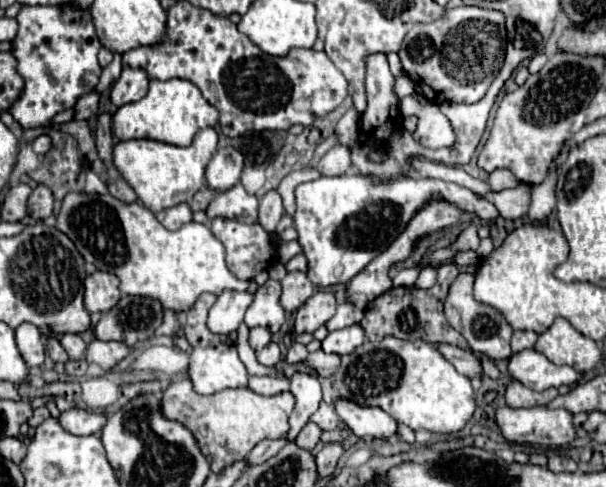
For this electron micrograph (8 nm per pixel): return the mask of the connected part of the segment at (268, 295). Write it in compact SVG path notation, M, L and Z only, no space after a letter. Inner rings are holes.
M268 279L262 287L258 287L252 305L246 311L244 323L252 327L264 327L270 333L278 333L286 321L286 313L280 307L280 283Z

